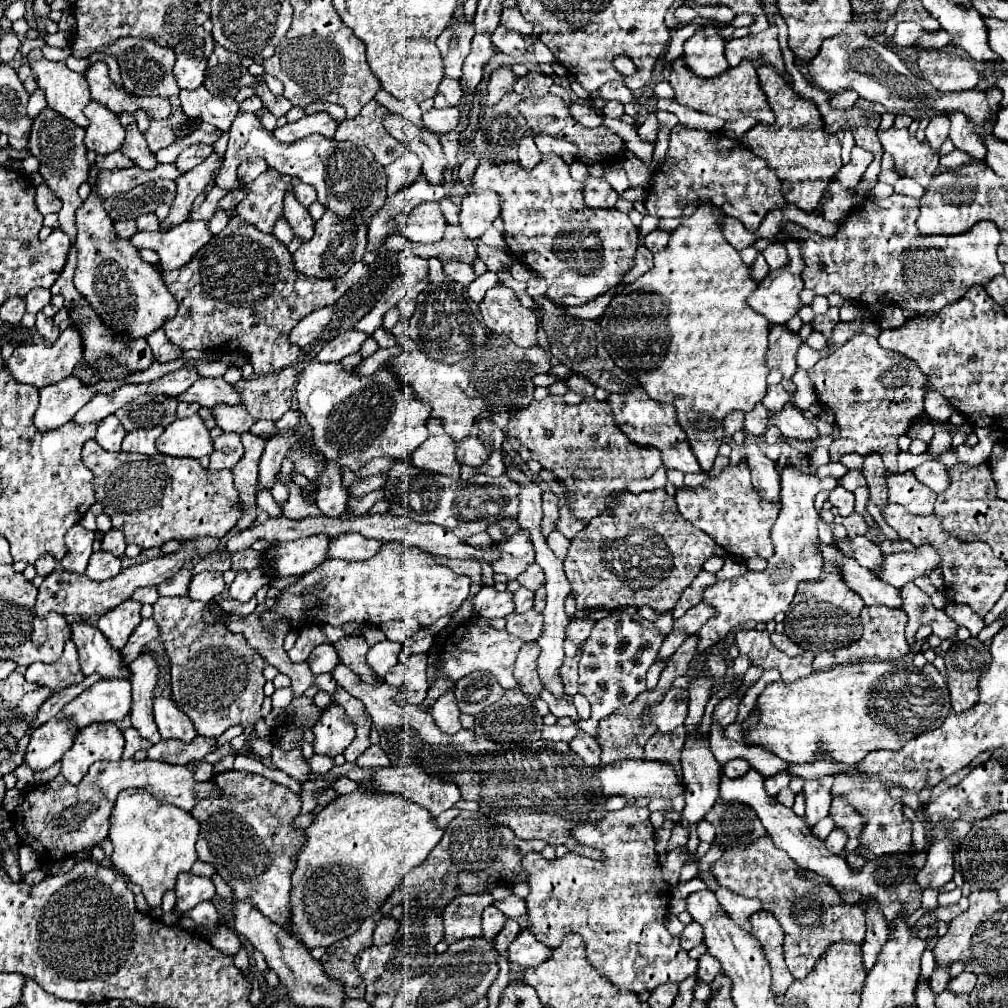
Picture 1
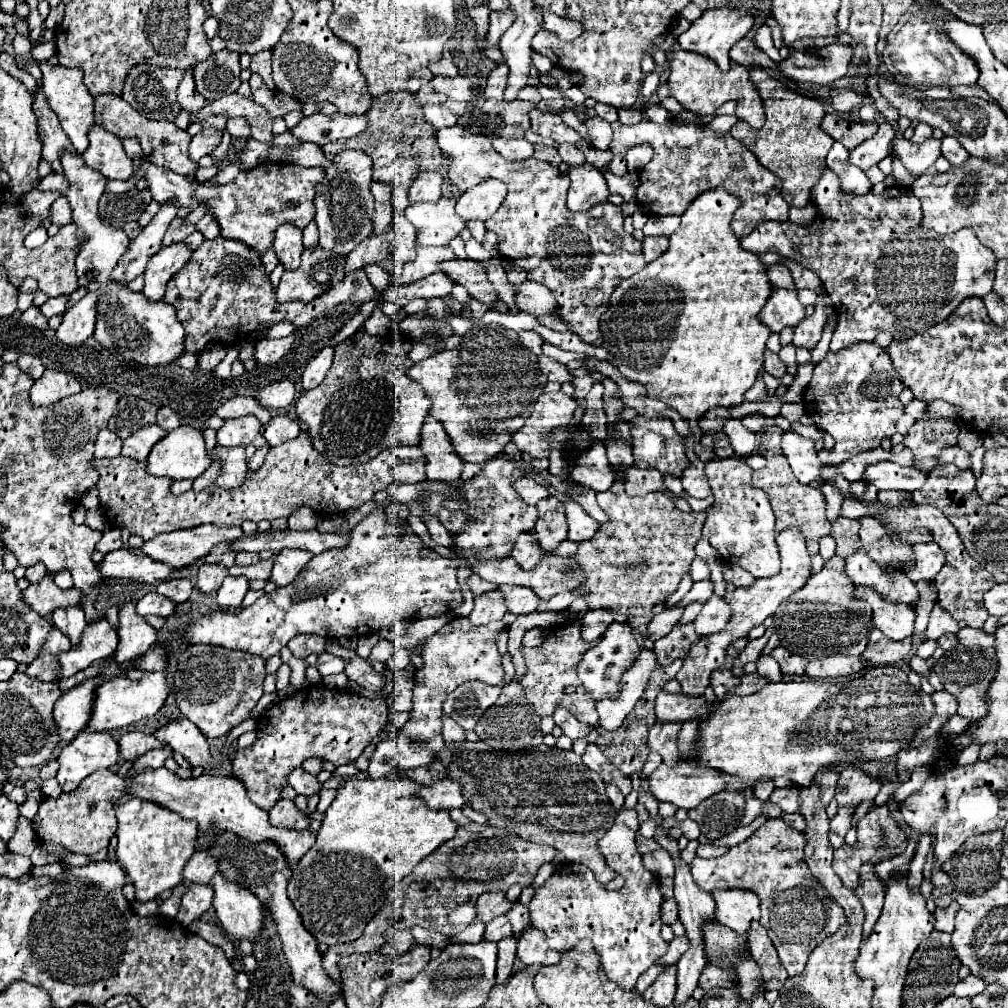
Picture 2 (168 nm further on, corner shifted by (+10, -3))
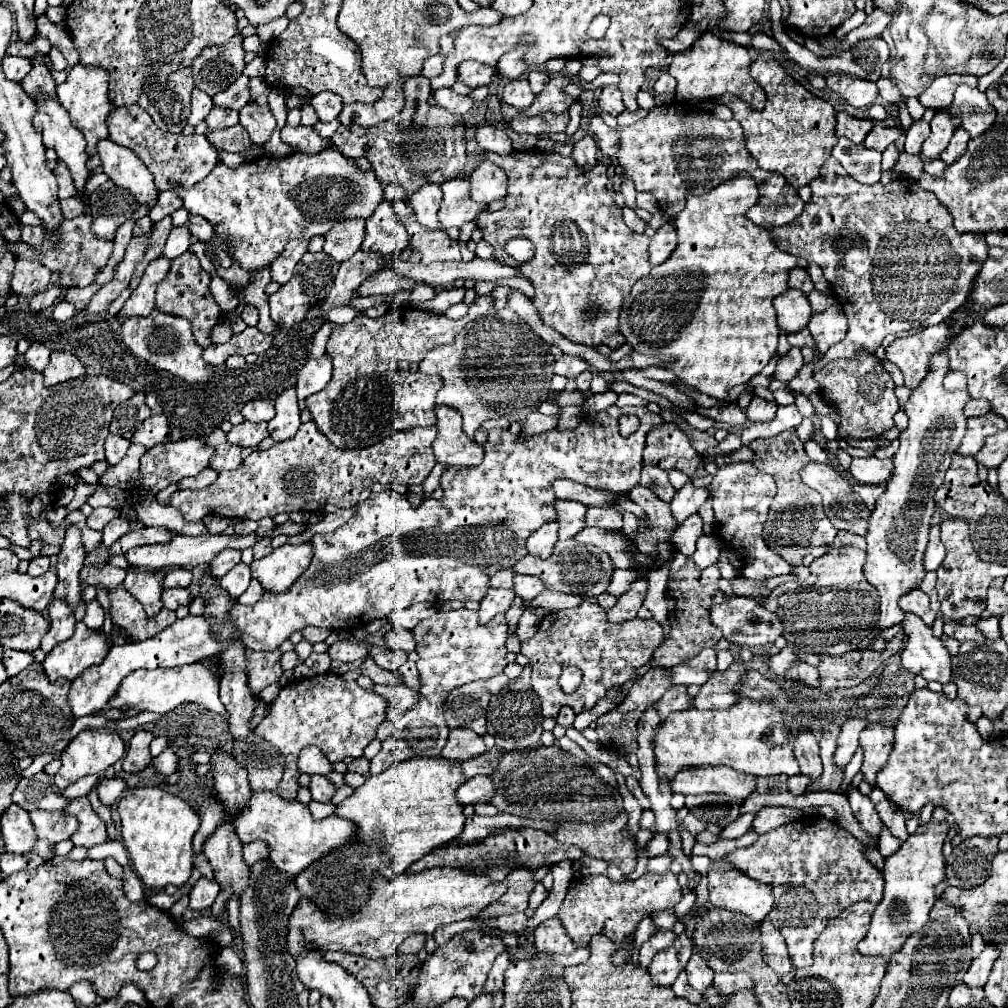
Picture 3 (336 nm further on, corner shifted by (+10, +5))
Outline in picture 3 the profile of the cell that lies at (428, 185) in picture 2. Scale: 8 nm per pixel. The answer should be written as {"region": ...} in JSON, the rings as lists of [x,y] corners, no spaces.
{"region":[[[418,189],[412,197],[410,197],[410,205],[416,213],[416,219],[428,227],[428,229],[438,229],[438,217],[436,211],[440,207],[442,201],[442,189]]]}

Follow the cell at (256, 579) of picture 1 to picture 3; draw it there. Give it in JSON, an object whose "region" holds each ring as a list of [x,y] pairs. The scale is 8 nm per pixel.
{"region":[[[238,563],[236,567],[232,567],[224,577],[220,577],[220,587],[224,587],[234,599],[238,599],[250,583],[250,567],[246,567],[244,563]]]}

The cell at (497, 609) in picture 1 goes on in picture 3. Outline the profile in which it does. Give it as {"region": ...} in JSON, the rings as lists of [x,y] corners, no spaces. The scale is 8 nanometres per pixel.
{"region":[[[488,589],[484,599],[480,601],[480,609],[478,609],[480,623],[488,623],[494,615],[504,613],[512,605],[514,597],[516,595],[512,589]]]}

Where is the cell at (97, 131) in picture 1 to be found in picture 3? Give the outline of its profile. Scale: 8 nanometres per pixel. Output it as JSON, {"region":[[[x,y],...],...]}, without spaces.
{"region":[[[110,139],[98,141],[98,155],[102,161],[102,171],[118,185],[132,191],[140,203],[148,203],[150,207],[156,203],[156,187],[154,179],[148,173],[146,165],[136,157],[136,153],[116,145]]]}

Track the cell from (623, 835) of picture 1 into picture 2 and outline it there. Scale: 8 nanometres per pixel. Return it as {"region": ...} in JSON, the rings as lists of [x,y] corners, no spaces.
{"region":[[[624,809],[618,813],[614,827],[598,841],[598,849],[606,857],[606,863],[626,877],[626,885],[620,891],[608,891],[584,865],[562,865],[542,889],[536,889],[528,905],[532,927],[546,935],[554,951],[564,953],[580,939],[590,939],[600,955],[606,977],[620,987],[634,987],[638,975],[654,965],[668,949],[668,943],[660,935],[664,925],[660,919],[664,897],[656,875],[642,865],[642,855],[636,849],[634,835],[638,827],[636,811]]]}

